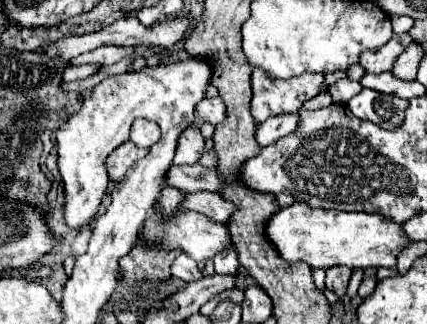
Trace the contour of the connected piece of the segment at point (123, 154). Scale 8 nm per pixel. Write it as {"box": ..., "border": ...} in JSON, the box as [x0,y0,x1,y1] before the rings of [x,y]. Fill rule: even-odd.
{"box":[106,142,148,182],"border":[[[124,142],[118,150],[112,152],[112,156],[106,160],[108,166],[108,174],[110,180],[120,182],[122,176],[126,174],[128,168],[132,168],[140,158],[144,158],[148,154],[146,148],[138,148],[134,142]]]}

